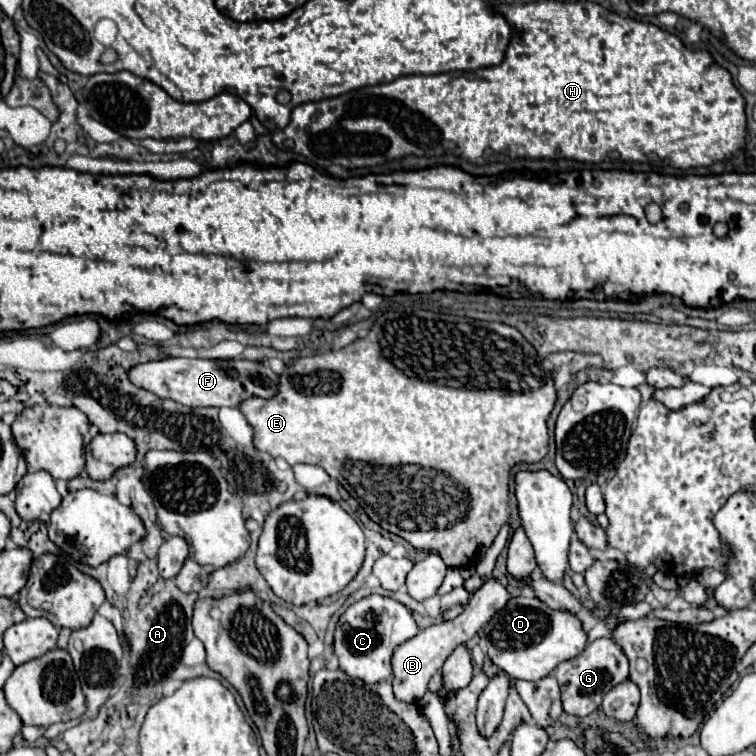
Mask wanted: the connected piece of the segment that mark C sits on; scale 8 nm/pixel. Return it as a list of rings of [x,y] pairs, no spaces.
[[[370,594],[346,608],[340,616],[336,632],[334,632],[334,654],[338,656],[340,670],[352,678],[358,678],[366,684],[382,682],[392,676],[390,658],[396,646],[414,638],[418,634],[418,626],[410,614],[410,610],[394,598],[384,598],[378,594]]]

